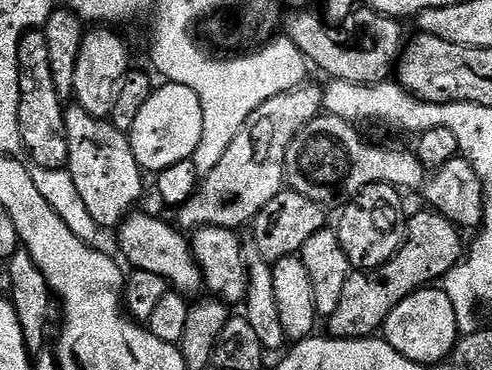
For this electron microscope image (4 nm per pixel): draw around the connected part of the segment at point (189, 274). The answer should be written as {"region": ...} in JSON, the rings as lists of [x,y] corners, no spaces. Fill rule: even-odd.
{"region":[[[130,213],[122,220],[117,231],[117,243],[125,254],[125,259],[130,268],[147,273],[155,273],[165,279],[166,284],[178,287],[180,294],[185,297],[189,295],[200,296],[203,291],[203,272],[194,260],[190,242],[181,239],[180,235],[172,231],[161,219],[153,215],[137,215]]]}

